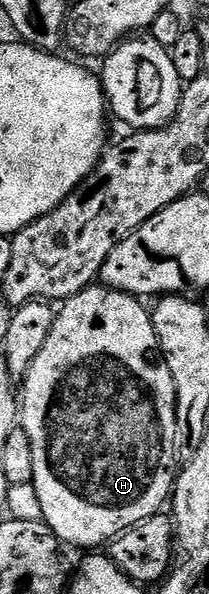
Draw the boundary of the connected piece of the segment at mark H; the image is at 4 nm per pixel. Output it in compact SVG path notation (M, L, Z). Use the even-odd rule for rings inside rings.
M100 283L76 293L60 306L54 316L51 335L47 335L47 343L43 343L43 351L35 355L35 363L26 371L23 384L25 390L19 393L19 425L24 429L27 439L31 441L31 463L35 463L35 475L32 485L39 491L39 507L43 507L43 520L49 526L57 540L66 546L78 545L83 551L93 551L124 533L132 525L154 517L162 508L161 504L170 500L175 480L175 470L179 465L177 448L175 447L175 419L177 418L177 392L175 379L171 379L171 371L157 344L153 318L148 308L144 309L138 298L129 293L120 293L118 289L107 289Z

